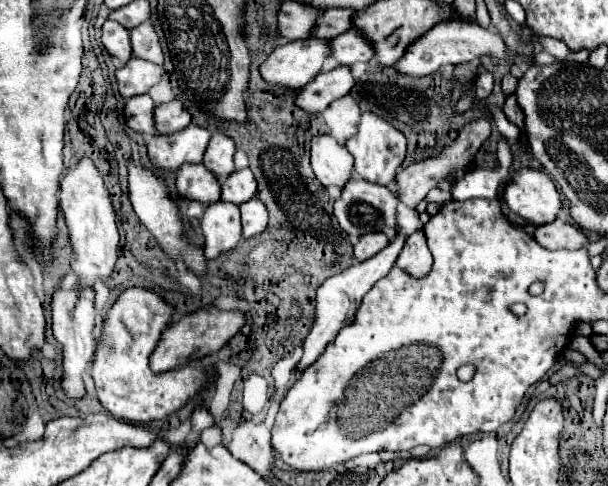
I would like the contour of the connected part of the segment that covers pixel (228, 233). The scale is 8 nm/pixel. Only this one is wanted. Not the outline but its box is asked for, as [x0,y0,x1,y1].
[202,200,242,260]

